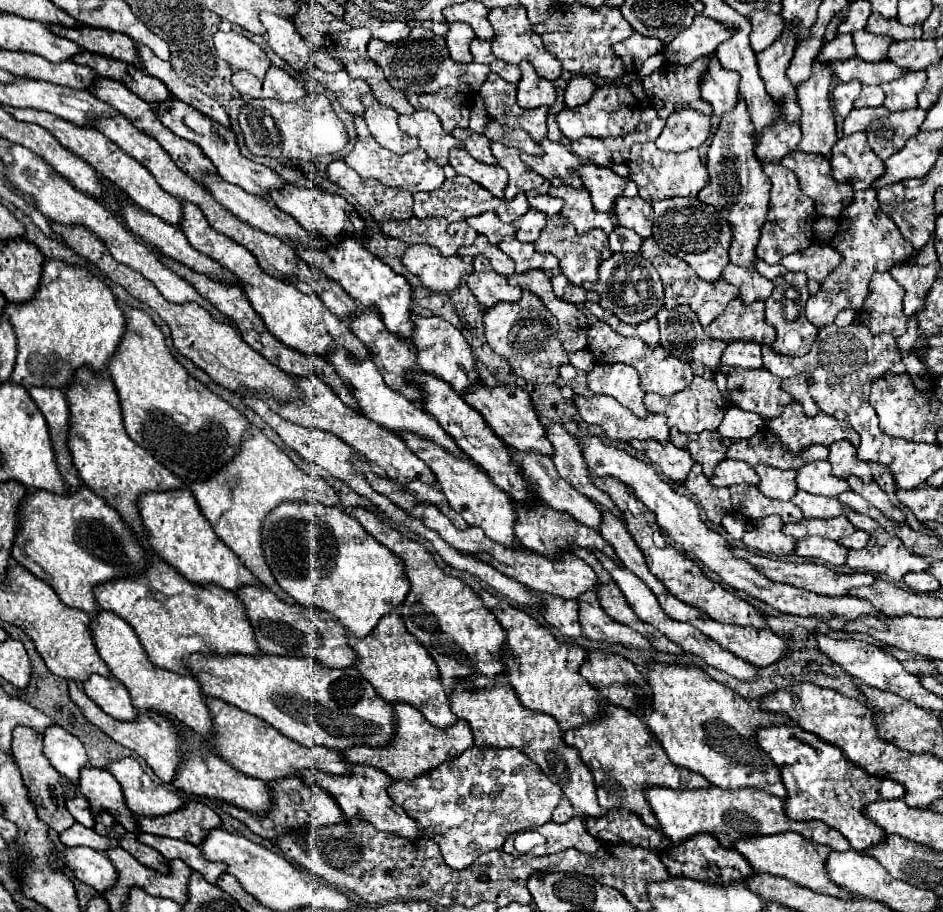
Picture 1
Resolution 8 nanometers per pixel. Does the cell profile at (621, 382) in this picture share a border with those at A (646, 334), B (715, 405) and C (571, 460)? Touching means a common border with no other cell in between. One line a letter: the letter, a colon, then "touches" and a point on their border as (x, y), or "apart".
A: apart
B: touches (644, 404)
C: apart

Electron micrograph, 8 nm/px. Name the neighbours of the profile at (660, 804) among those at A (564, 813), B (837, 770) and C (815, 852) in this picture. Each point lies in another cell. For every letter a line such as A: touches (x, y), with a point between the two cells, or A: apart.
A: apart
B: touches (807, 819)
C: touches (784, 832)

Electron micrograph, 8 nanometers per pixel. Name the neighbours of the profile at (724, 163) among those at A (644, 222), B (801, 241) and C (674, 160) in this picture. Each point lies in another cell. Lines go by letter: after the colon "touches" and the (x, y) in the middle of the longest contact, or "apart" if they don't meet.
A: apart
B: touches (768, 209)
C: touches (709, 181)

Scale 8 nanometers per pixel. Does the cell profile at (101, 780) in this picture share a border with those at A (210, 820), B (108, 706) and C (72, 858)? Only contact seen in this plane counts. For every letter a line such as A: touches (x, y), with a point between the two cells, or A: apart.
A: touches (137, 825)
B: apart
C: apart

